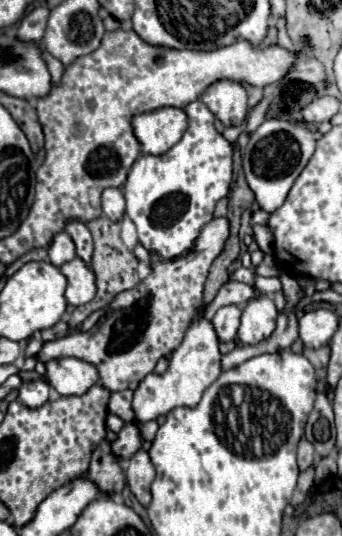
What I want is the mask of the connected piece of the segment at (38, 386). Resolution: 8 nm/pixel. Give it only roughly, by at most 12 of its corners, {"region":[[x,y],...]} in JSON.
{"region":[[44,380],[24,382],[18,400],[38,408],[48,400],[50,386]]}

